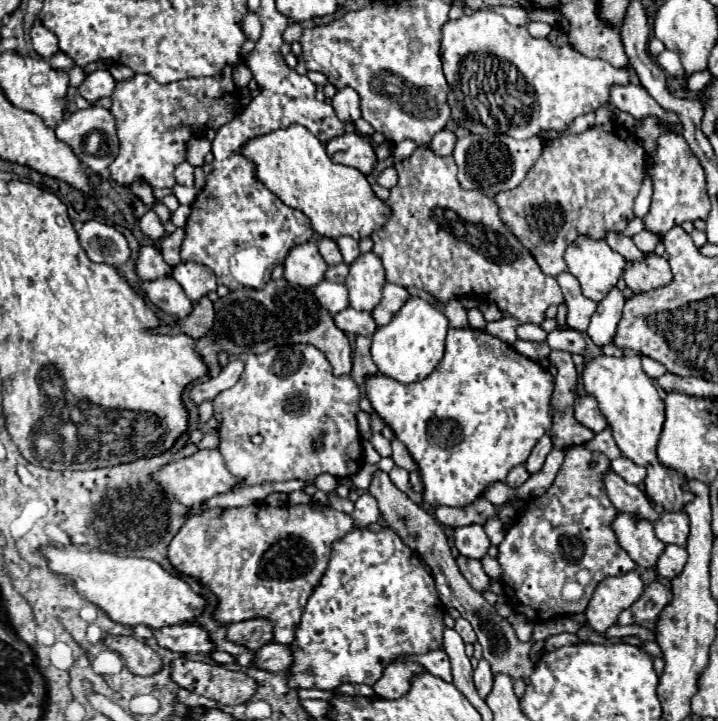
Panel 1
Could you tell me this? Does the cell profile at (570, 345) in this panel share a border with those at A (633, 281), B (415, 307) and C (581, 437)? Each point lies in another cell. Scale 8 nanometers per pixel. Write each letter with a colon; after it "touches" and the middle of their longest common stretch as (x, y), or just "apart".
A: apart
B: apart
C: touches (562, 349)

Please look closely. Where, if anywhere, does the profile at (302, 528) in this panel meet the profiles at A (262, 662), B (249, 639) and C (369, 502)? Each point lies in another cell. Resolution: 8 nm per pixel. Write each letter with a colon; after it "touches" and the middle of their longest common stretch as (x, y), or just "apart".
A: touches (280, 642)
B: touches (255, 617)
C: touches (353, 520)

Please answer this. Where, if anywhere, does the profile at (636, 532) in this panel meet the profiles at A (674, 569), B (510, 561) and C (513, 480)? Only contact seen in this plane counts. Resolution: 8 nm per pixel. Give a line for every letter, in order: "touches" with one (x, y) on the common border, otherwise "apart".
A: touches (659, 556)
B: touches (619, 543)
C: apart

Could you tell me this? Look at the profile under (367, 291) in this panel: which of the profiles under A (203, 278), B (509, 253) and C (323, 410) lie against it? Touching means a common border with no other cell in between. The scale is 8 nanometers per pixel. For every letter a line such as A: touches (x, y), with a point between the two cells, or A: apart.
A: apart
B: touches (382, 263)
C: apart

